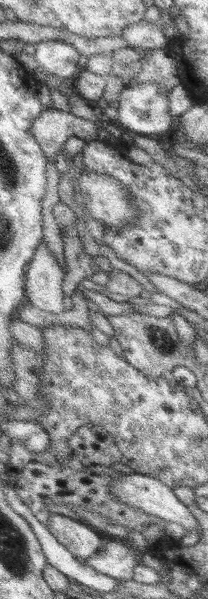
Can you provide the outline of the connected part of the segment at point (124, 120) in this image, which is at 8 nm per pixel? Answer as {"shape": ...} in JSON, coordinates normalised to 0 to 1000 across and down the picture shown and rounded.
{"shape":[[[692,139],[673,142],[596,142],[558,164],[548,175],[563,182],[558,205],[606,222],[750,224],[817,215],[827,194],[808,185],[803,157],[760,140]]]}

